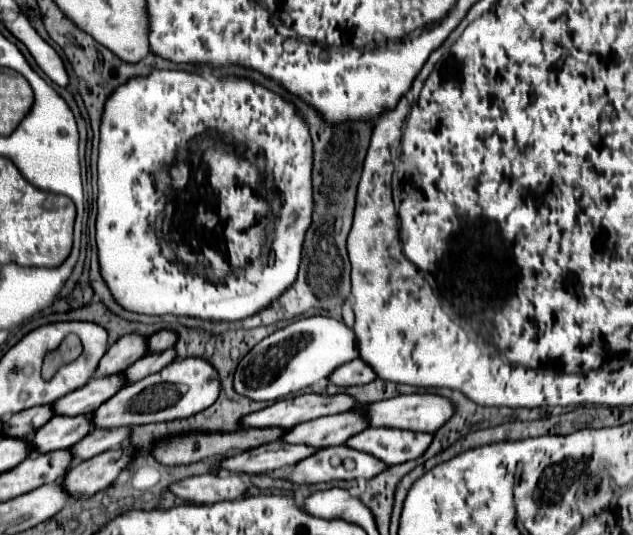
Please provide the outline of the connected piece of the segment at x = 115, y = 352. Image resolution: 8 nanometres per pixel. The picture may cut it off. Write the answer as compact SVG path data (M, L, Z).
M124 335L114 345L108 347L104 357L100 359L96 375L110 377L122 373L128 365L132 365L144 355L146 355L146 339L140 335Z

